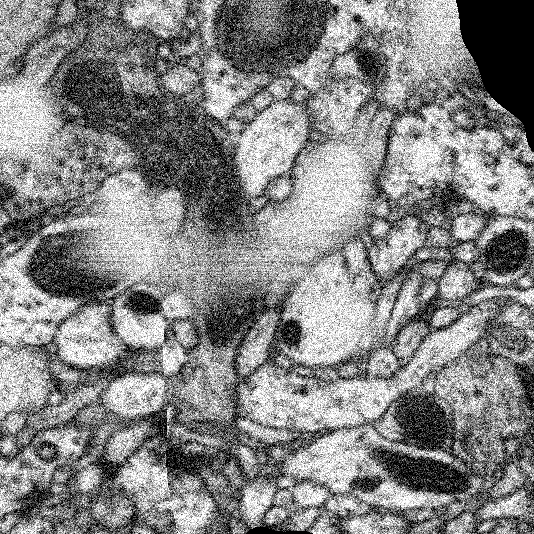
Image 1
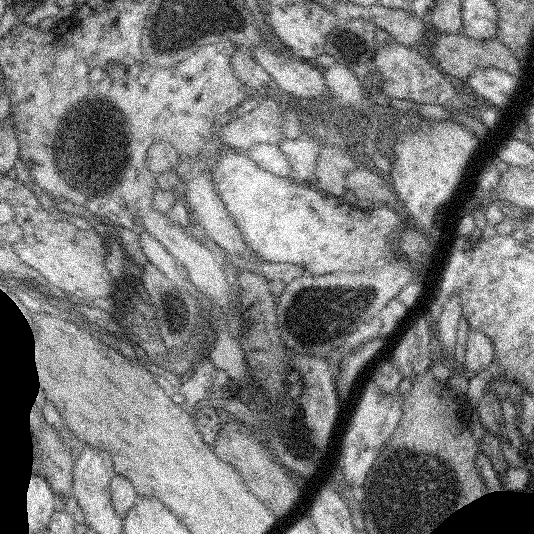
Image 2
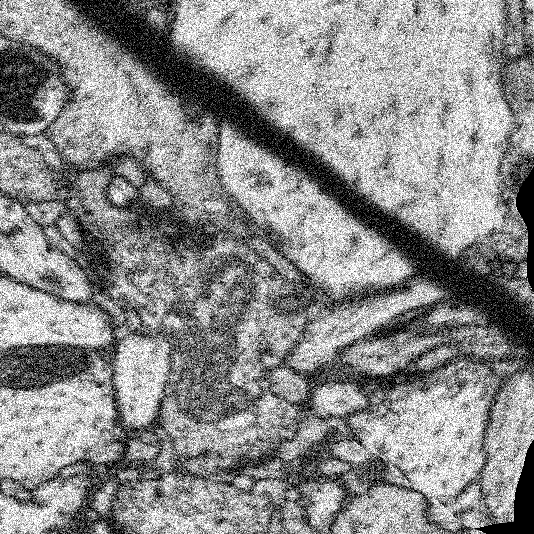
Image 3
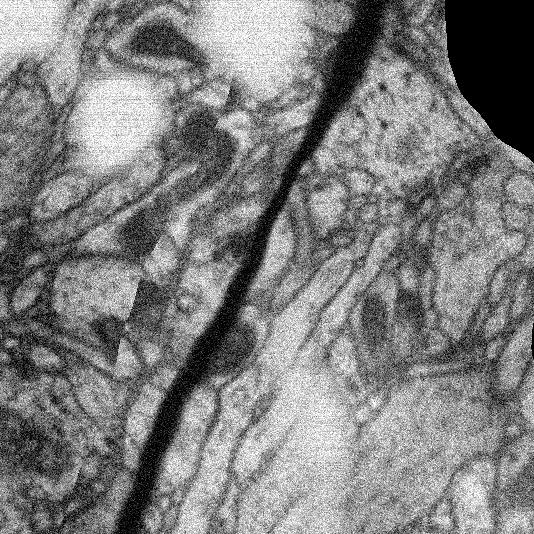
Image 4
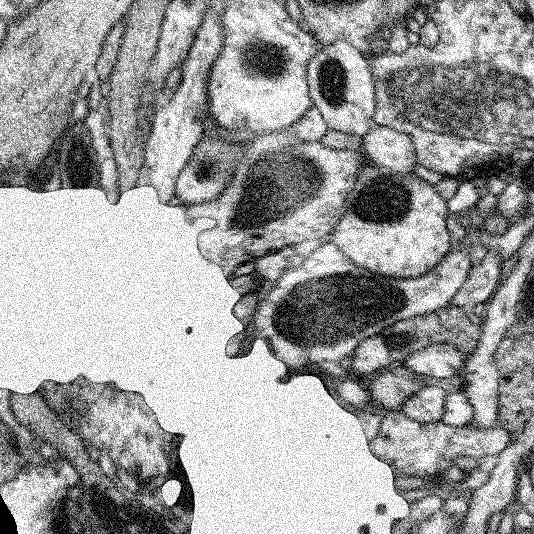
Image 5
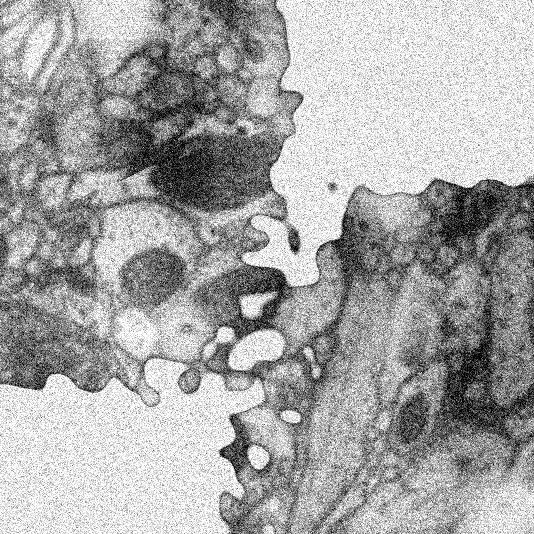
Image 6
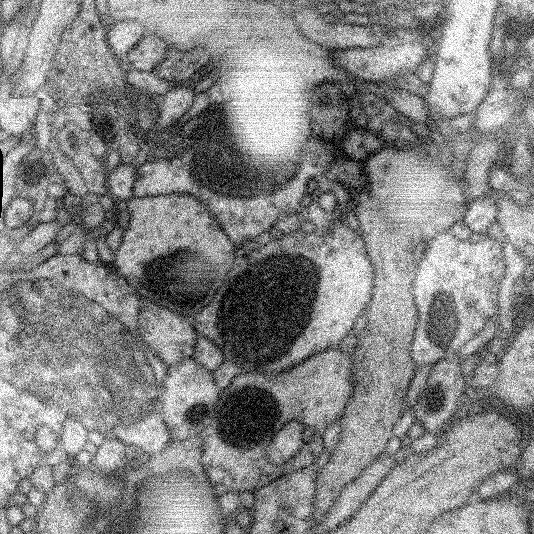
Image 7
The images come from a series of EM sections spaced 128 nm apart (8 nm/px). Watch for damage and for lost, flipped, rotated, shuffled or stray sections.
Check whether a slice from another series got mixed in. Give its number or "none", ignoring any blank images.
3

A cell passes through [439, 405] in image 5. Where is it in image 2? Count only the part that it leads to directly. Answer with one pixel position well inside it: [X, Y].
[445, 13]

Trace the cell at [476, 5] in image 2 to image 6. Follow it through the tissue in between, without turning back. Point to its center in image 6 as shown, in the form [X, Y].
[108, 57]

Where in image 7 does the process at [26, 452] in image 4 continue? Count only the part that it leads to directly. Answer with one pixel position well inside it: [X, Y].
[12, 347]

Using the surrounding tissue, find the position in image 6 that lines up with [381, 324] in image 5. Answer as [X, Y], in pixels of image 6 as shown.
[153, 155]

